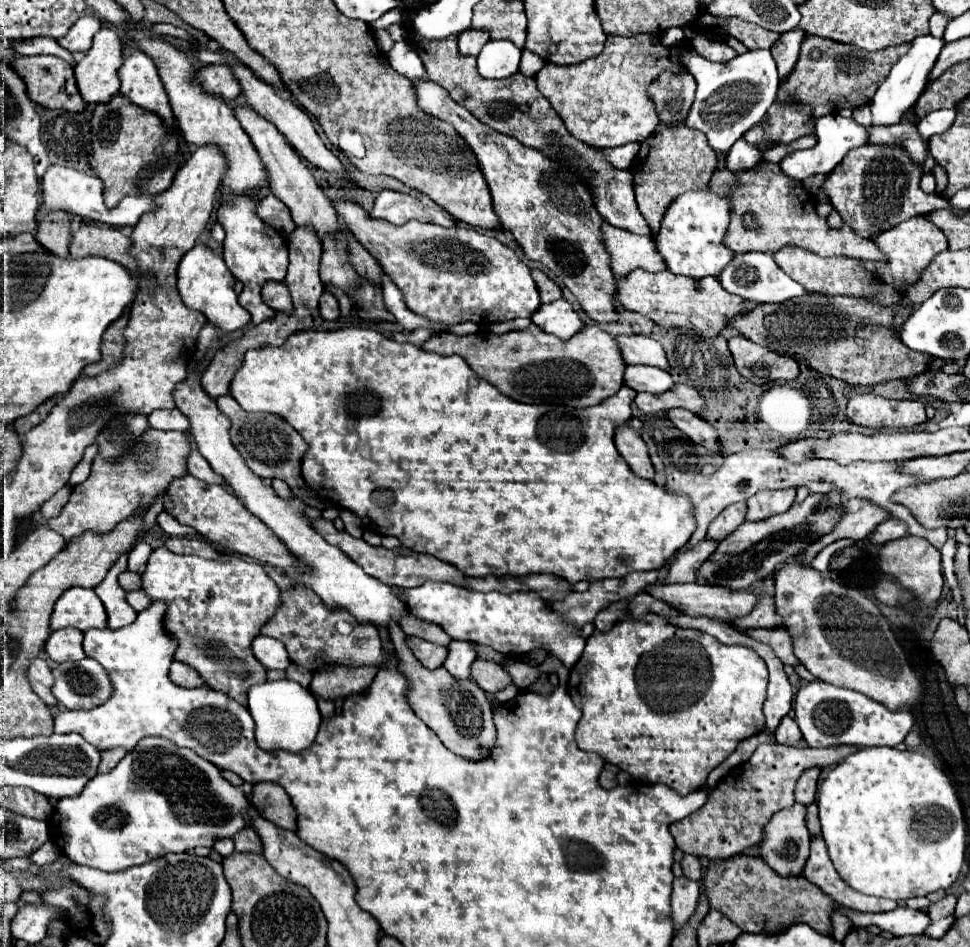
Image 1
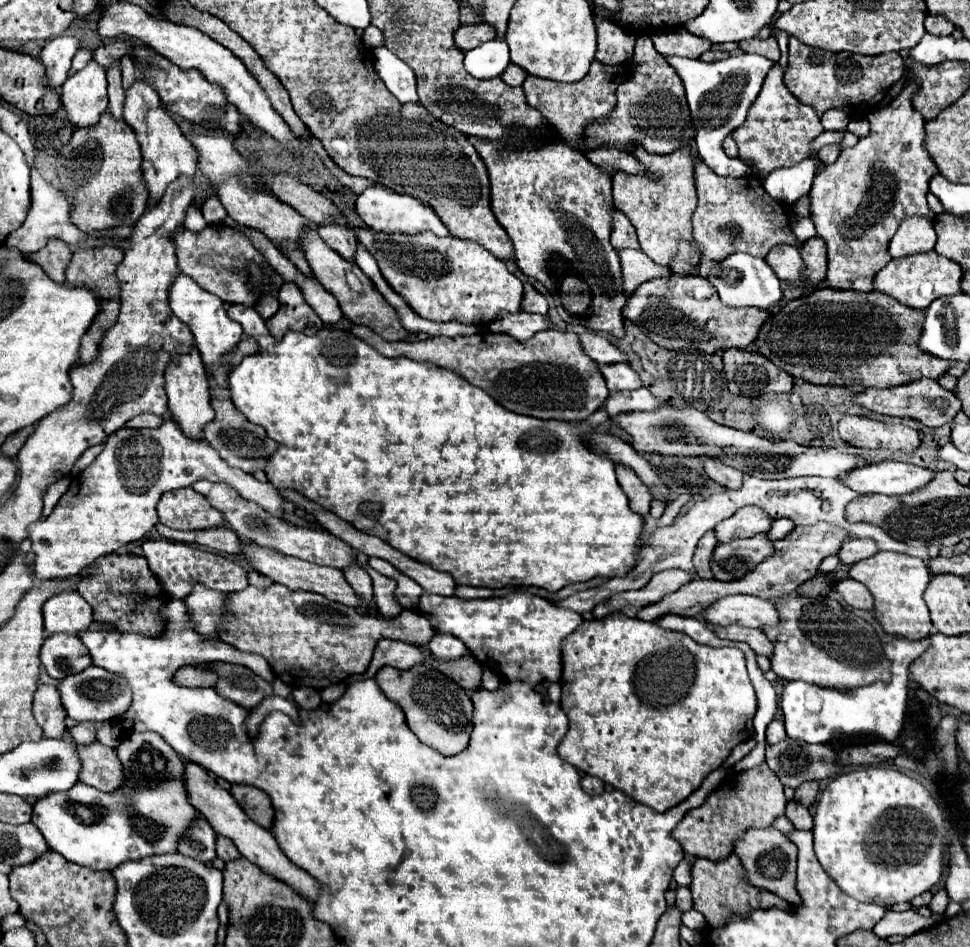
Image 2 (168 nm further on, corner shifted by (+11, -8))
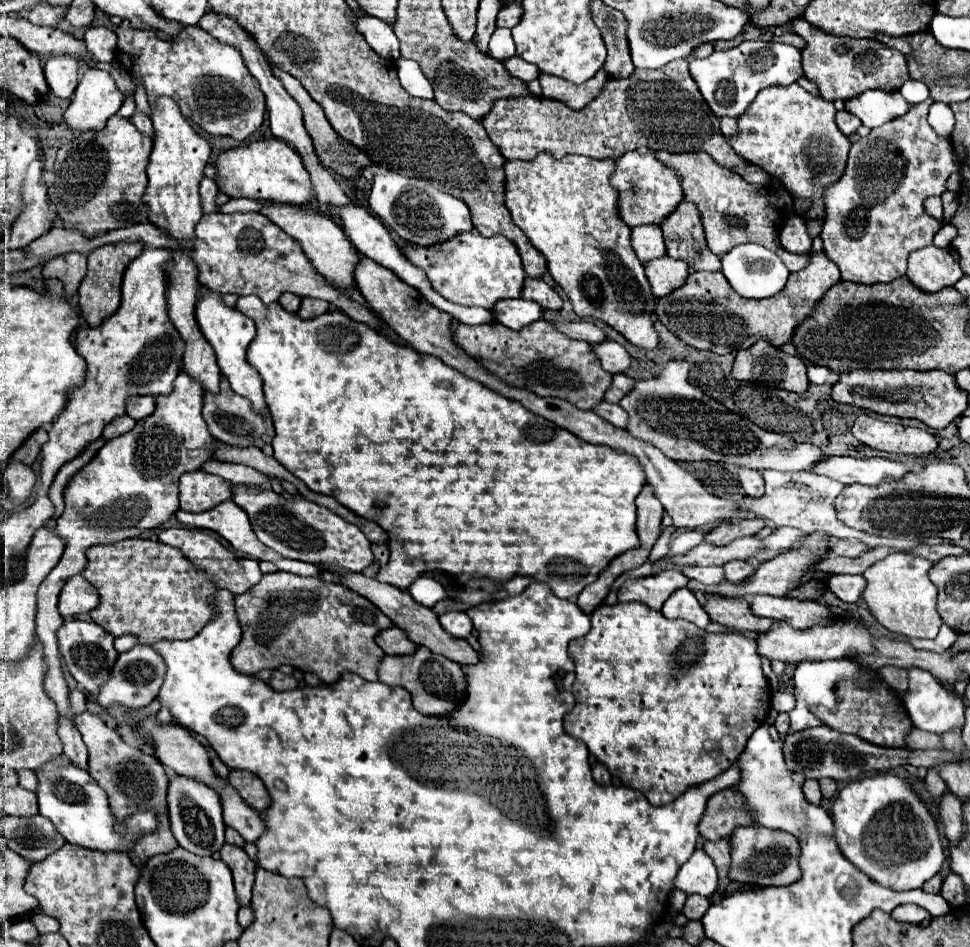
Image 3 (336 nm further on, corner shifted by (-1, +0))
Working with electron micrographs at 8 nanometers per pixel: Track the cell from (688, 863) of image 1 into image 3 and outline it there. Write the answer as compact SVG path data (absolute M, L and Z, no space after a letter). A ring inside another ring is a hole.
M688 896L682 914L684 914L688 920L702 920L702 916L704 916L706 910L708 910L708 904L710 904L710 902L706 902L704 896Z

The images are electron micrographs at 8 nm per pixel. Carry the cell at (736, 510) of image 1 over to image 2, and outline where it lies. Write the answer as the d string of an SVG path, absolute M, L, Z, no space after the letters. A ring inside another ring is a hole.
M708 530L698 546L696 546L696 552L694 552L694 568L696 568L696 574L700 578L712 578L712 572L710 572L710 558L712 558L712 552L714 548L718 546L718 538L714 534L714 530Z

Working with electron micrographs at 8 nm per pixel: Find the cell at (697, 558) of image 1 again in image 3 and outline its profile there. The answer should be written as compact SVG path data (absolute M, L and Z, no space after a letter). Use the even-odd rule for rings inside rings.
M664 570L650 578L628 580L618 590L618 602L638 600L652 610L660 610L666 598L680 586L686 586L688 578L680 570Z

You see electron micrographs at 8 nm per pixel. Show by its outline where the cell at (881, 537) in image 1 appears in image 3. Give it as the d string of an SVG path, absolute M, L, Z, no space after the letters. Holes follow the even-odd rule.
M832 540L832 542L828 544L828 550L834 552L836 556L856 558L856 556L860 556L862 552L866 552L868 546L864 546L864 544L858 542L858 540Z

